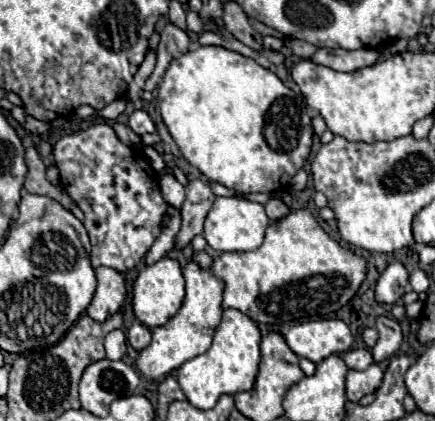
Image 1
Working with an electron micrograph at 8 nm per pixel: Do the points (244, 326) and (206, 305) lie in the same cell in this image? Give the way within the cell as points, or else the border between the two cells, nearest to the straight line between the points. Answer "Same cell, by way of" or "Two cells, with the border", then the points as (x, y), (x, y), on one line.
Two cells, with the border (174, 373), (186, 361), (208, 351), (209, 346), (212, 344), (214, 331), (220, 324), (223, 309)

